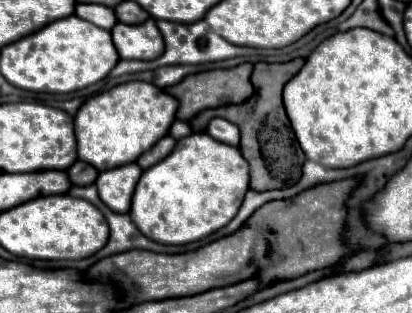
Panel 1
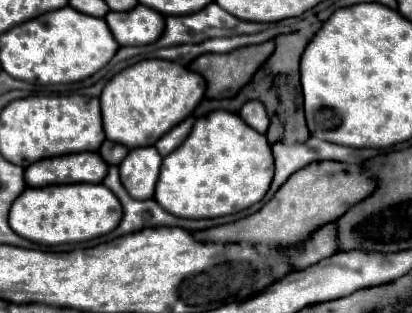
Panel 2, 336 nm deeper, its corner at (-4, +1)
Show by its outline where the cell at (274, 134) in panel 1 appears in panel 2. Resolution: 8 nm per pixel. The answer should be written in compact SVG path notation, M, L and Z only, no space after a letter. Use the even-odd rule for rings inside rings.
M306 27L298 33L290 35L280 35L274 39L276 51L274 55L256 71L252 83L244 87L236 97L224 99L224 101L212 101L212 99L202 99L200 105L194 109L194 117L202 117L206 113L212 113L216 109L226 109L230 113L238 113L240 107L246 101L260 101L270 117L270 127L266 131L266 139L270 145L274 143L304 143L304 139L310 137L306 121L304 121L304 107L302 107L302 89L300 89L300 77L298 77L298 61L302 57L302 51L306 49L306 43L314 37L316 29Z

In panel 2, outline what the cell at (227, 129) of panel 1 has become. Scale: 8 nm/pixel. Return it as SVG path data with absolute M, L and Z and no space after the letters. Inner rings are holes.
M260 101L244 103L244 107L240 109L238 115L242 117L244 123L248 123L258 133L266 133L266 129L268 129L268 115L266 115L266 109L264 109L264 105Z

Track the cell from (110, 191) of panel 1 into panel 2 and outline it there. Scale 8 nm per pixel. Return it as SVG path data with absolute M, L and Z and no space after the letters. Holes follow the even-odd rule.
M156 147L130 151L120 163L120 181L134 199L152 199L162 157Z

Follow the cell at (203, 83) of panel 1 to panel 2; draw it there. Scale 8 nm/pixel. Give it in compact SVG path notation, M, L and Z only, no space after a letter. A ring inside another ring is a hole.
M266 41L262 45L250 45L250 47L236 49L236 51L228 53L228 55L200 55L188 67L194 73L198 73L198 75L202 75L206 79L206 93L204 93L204 97L208 97L208 99L230 99L244 85L248 85L252 81L254 73L272 55L272 51L274 51L274 41Z

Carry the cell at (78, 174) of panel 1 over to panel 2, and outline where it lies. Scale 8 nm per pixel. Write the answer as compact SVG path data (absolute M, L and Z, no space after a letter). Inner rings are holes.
M104 141L102 145L100 145L100 157L108 163L108 165L118 165L120 163L120 159L124 159L124 155L128 153L128 151L124 151L124 147L116 147L116 143L108 143L108 141Z

